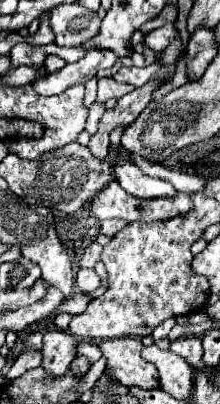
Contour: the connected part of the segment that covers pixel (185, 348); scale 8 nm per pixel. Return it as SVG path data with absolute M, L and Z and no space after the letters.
M186 336L178 338L170 344L170 350L178 356L182 356L190 366L198 366L202 360L202 340L198 336Z

